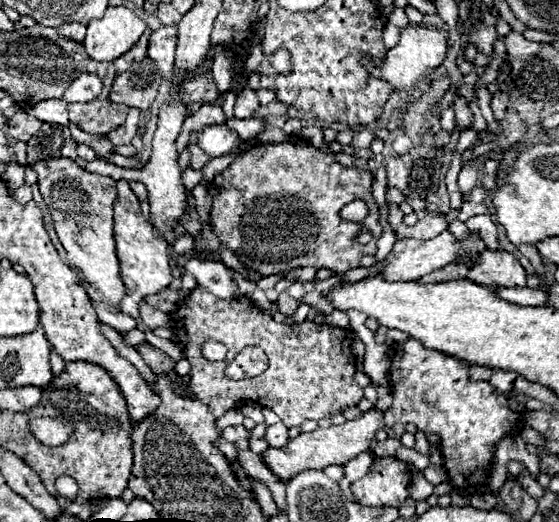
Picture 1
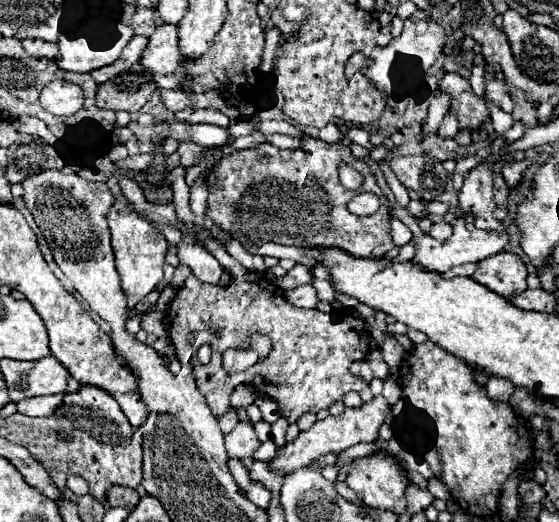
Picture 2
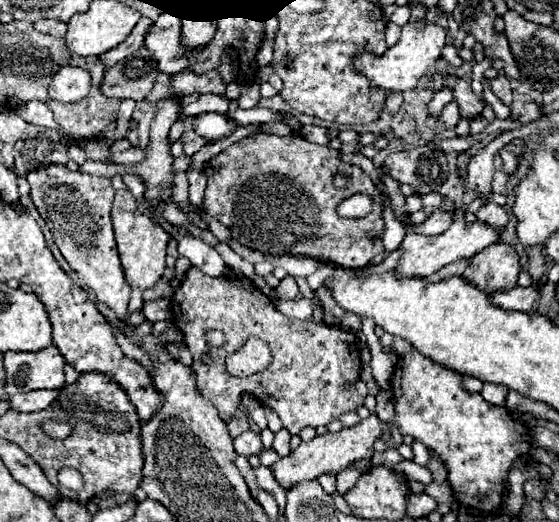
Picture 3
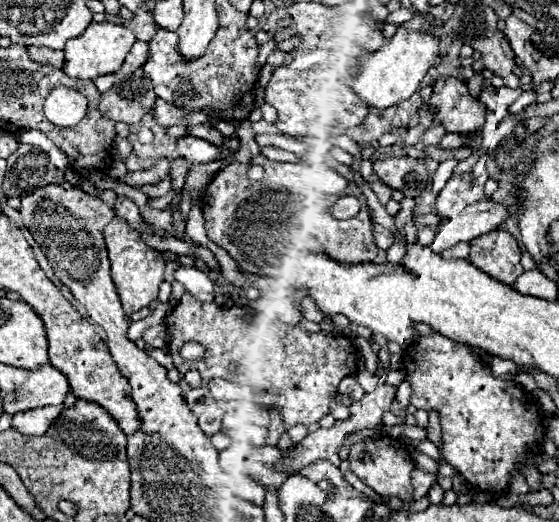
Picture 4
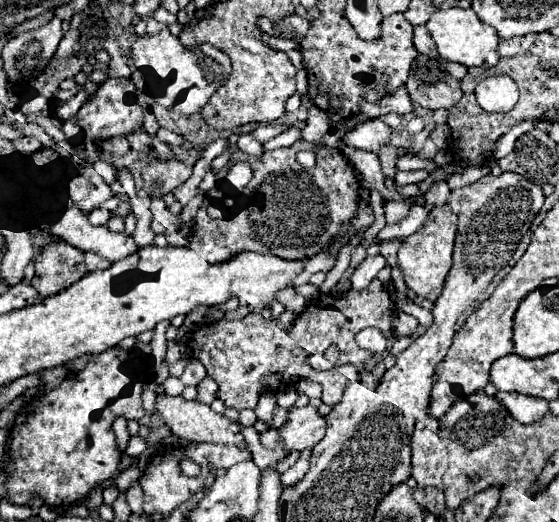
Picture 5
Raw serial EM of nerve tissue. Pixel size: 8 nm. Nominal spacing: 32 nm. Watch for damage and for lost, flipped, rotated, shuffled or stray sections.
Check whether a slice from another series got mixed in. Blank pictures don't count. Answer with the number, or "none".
none

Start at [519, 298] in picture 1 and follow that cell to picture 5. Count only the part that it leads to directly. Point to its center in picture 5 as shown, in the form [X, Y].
[21, 296]

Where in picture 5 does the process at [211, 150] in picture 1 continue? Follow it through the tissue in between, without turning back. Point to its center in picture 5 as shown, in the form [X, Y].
[369, 135]

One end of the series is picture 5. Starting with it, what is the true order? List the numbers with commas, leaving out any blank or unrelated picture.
5, 4, 2, 3, 1

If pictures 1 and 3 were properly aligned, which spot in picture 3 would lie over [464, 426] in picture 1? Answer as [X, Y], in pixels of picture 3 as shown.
[469, 443]

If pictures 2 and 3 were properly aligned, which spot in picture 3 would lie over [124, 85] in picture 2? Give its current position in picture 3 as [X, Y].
[131, 69]

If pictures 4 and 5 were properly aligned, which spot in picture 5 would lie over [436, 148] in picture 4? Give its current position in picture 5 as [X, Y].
[130, 151]

